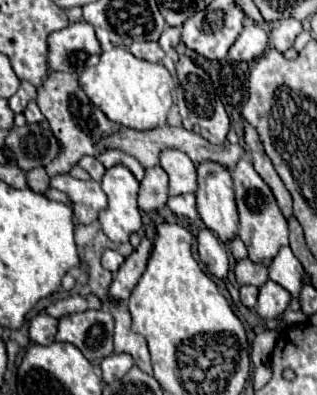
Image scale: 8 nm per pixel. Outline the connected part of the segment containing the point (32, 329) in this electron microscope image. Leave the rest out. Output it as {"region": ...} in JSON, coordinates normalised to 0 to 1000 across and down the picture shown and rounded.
{"region":[[[142,790],[117,795],[91,815],[91,856],[129,876],[155,876],[174,866],[174,841],[180,841],[180,810],[148,800]]]}

